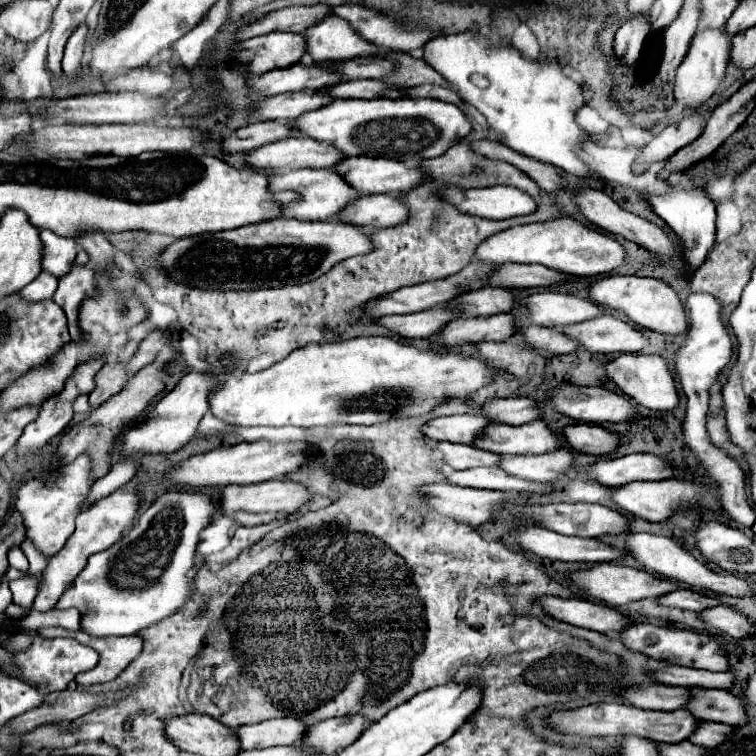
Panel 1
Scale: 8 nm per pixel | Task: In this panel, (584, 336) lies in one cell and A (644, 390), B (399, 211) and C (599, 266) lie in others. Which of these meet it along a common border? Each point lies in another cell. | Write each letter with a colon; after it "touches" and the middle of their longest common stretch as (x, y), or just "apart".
A: touches (629, 352)
B: apart
C: apart

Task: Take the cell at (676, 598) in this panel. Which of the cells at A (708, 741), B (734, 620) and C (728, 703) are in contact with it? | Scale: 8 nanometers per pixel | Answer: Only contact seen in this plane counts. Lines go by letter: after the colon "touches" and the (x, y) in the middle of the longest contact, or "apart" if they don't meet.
A: apart
B: touches (708, 607)
C: apart

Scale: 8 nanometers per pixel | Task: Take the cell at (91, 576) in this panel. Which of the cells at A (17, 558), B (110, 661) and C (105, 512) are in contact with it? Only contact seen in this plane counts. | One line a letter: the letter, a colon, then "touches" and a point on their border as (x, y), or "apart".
A: apart
B: touches (102, 637)
C: touches (84, 567)

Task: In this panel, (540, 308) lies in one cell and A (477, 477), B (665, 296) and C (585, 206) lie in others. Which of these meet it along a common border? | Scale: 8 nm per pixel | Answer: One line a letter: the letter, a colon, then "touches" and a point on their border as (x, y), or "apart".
A: apart
B: touches (597, 303)
C: apart

